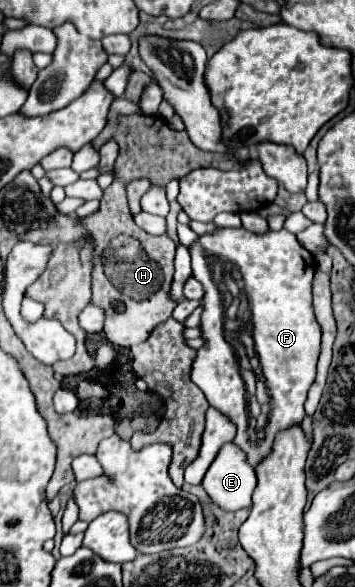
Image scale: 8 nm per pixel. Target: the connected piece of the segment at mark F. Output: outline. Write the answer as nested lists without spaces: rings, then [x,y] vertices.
[[[220,228],[218,232],[210,234],[210,236],[200,236],[198,242],[190,248],[192,254],[192,274],[194,278],[204,286],[204,298],[202,298],[202,338],[204,338],[204,346],[196,350],[196,358],[192,362],[192,382],[204,392],[206,400],[210,402],[210,406],[214,406],[216,410],[220,410],[222,414],[226,414],[238,428],[238,434],[234,438],[234,442],[248,454],[248,462],[252,466],[256,466],[272,448],[274,442],[274,434],[282,428],[292,426],[294,422],[302,422],[304,418],[304,402],[306,402],[306,394],[308,388],[312,386],[314,378],[316,378],[316,362],[320,356],[320,342],[322,342],[322,328],[316,322],[314,316],[314,306],[312,306],[312,278],[316,272],[316,264],[314,264],[314,256],[298,244],[296,236],[290,234],[288,230],[280,230],[280,232],[268,232],[264,236],[252,234],[244,228]]]

